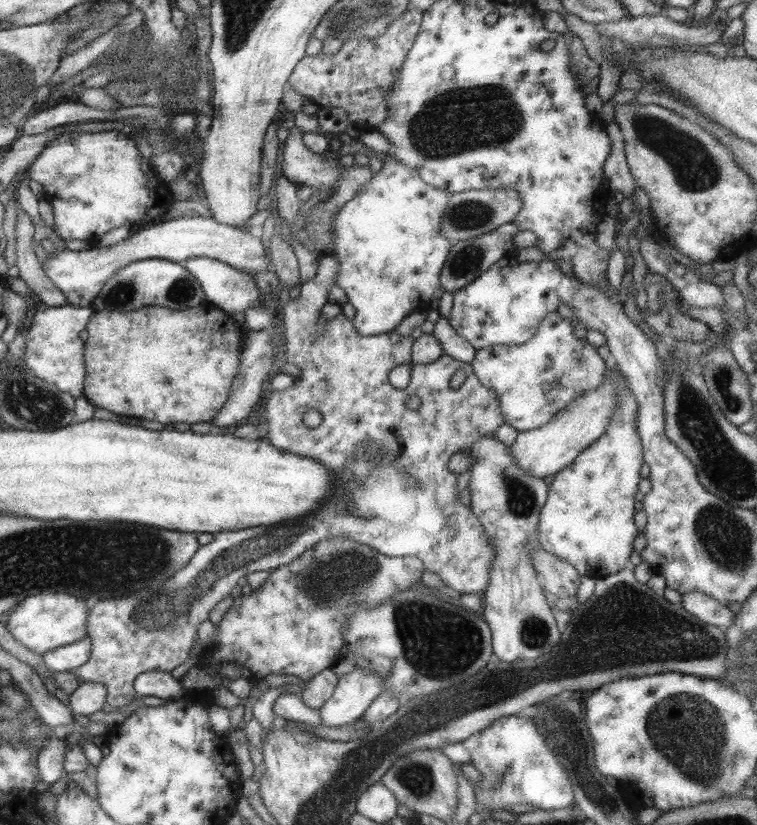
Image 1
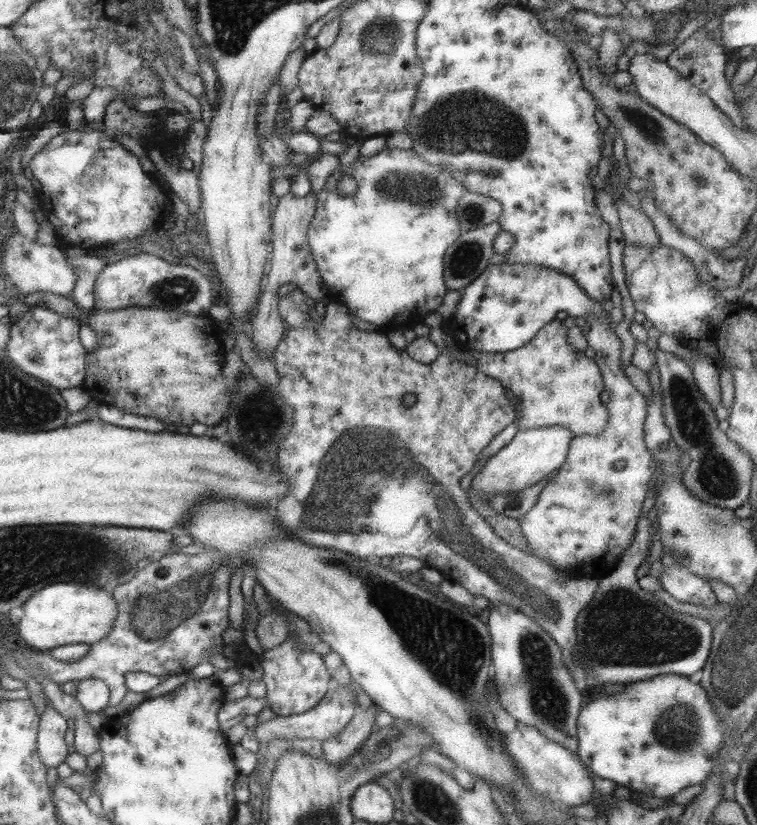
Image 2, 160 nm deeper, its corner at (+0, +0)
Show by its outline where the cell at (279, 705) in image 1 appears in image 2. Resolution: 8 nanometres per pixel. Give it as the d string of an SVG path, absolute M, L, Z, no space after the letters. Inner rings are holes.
M247 695L231 701L221 703L215 718L221 732L226 732L235 724L241 723L247 715L257 715L259 711L268 706L266 698L253 698Z

